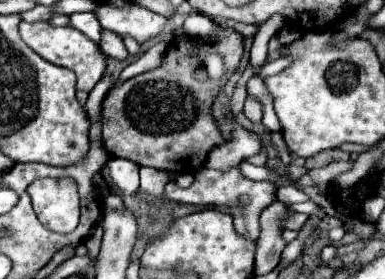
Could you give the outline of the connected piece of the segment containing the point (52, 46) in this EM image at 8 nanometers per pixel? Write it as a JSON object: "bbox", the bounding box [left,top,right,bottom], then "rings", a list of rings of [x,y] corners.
{"bbox":[18,21,106,93],"rings":[[[22,21],[18,25],[18,31],[20,31],[22,41],[34,53],[38,53],[42,59],[50,61],[52,65],[72,69],[76,73],[76,77],[78,77],[78,91],[90,93],[94,89],[94,85],[102,79],[102,75],[106,71],[106,55],[84,33],[80,33],[80,31],[72,29],[72,27],[52,27],[46,21],[38,21],[38,23],[24,23]]]}

